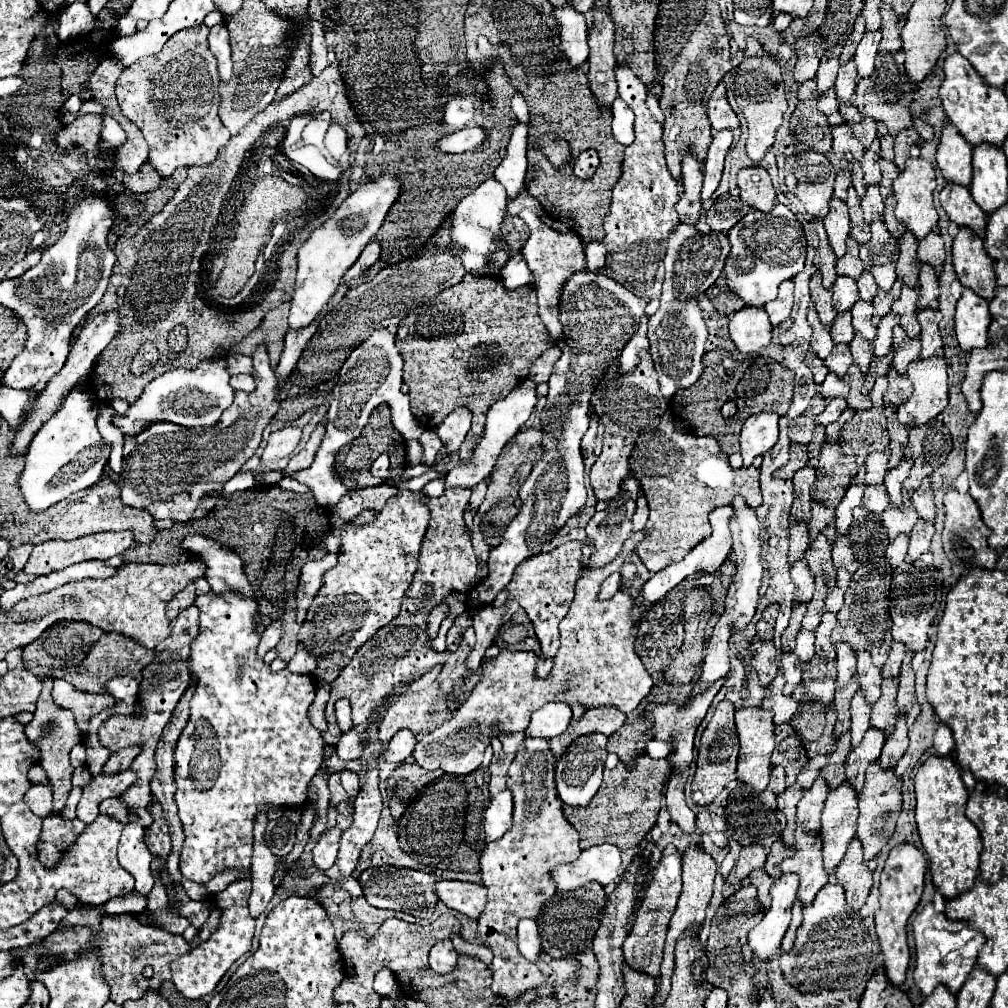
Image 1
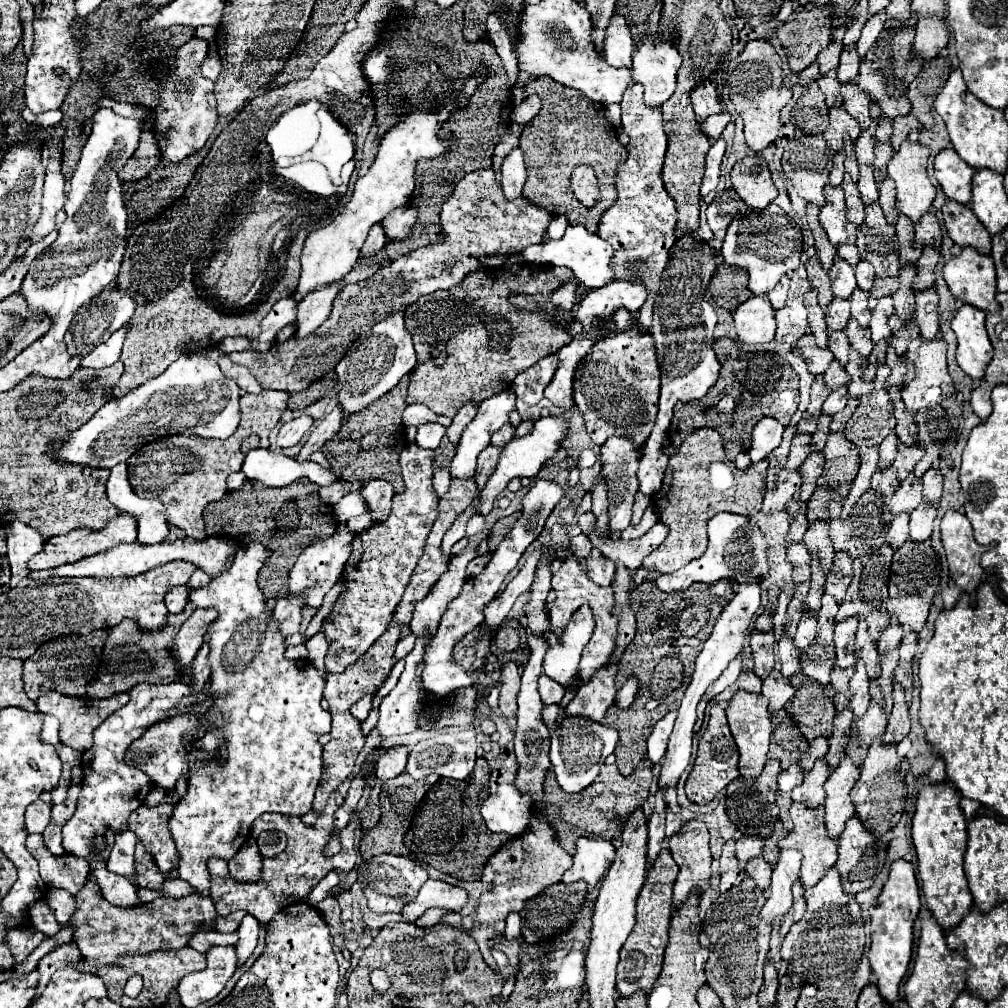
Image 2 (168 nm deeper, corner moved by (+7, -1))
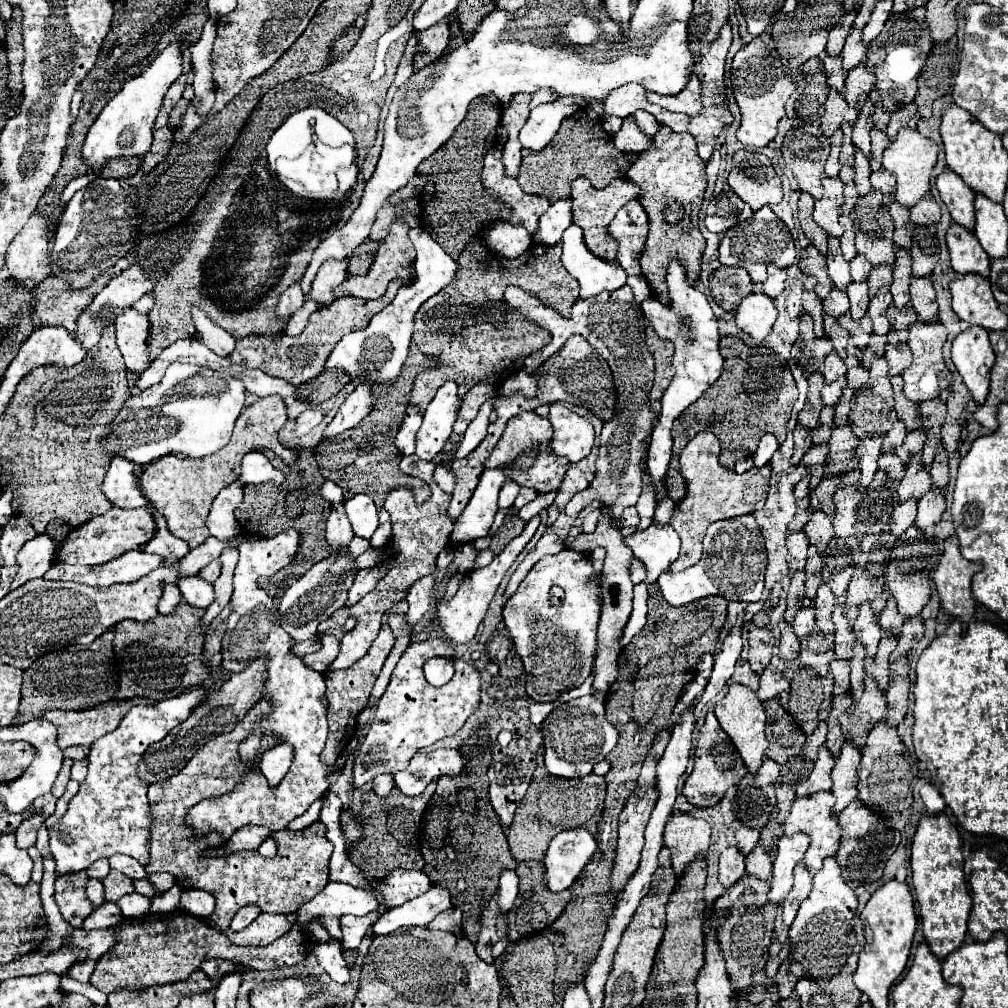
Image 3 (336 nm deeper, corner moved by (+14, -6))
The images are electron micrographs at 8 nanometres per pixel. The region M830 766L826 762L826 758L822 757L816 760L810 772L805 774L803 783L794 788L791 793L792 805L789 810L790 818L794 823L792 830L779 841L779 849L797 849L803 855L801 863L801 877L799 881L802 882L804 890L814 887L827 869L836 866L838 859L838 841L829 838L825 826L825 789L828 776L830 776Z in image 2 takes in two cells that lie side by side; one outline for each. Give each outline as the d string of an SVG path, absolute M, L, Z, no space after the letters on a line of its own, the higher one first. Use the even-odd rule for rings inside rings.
M825 757L816 760L811 771L805 774L803 783L792 791L793 802L802 803L809 807L823 805L825 802L824 783L830 773L830 766L828 766Z
M792 802L789 810L790 818L794 823L792 830L779 841L779 849L797 849L803 855L801 863L801 877L799 881L802 882L804 890L814 887L827 869L836 866L838 859L838 841L829 838L825 826L825 806L804 806L802 803Z

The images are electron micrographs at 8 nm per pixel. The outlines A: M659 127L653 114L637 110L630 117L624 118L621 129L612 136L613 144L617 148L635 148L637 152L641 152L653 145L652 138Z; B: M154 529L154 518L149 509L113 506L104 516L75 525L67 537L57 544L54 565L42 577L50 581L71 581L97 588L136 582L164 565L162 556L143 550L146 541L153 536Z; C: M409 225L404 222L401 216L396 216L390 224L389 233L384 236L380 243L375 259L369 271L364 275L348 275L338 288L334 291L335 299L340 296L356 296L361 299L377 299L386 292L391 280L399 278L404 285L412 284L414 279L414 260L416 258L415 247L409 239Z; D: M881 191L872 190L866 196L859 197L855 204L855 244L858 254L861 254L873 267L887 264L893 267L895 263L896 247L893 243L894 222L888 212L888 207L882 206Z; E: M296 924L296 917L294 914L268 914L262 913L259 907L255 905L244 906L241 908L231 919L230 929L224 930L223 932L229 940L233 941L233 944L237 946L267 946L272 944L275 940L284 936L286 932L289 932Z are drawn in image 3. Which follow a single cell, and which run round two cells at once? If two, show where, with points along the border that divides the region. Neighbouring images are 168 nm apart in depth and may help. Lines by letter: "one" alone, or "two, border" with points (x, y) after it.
A: two, border (629, 118), (639, 129), (651, 139)
B: two, border (142, 550), (127, 549), (95, 565), (53, 565)
C: one
D: one
E: two, border (261, 913), (242, 929), (230, 929)

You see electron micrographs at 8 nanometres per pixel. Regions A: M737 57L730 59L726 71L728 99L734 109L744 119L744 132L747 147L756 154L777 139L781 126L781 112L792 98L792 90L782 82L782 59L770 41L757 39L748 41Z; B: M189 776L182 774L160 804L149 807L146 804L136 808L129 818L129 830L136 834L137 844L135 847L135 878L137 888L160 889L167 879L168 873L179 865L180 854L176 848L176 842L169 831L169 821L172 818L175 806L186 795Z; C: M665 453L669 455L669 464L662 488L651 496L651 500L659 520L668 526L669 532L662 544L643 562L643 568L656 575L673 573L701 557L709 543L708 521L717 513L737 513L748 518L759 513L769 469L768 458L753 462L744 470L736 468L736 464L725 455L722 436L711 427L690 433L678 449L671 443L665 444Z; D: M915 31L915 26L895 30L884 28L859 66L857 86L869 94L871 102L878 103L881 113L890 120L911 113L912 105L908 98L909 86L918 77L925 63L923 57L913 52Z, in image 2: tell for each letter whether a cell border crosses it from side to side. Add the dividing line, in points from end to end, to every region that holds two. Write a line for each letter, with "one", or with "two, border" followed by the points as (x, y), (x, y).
A: one
B: two, border (137, 841), (141, 843), (155, 863), (155, 866), (166, 876)
C: one
D: one

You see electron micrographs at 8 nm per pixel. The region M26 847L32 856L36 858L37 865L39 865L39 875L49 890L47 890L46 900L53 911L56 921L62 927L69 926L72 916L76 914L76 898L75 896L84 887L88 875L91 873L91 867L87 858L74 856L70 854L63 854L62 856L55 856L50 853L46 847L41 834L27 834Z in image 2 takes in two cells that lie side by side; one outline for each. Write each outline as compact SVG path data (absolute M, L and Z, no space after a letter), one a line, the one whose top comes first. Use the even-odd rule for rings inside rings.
M27 834L26 847L39 865L39 875L47 887L65 889L76 896L84 887L91 867L87 858L63 854L55 856L46 847L41 834Z
M49 888L46 900L53 911L56 921L62 927L69 926L72 916L76 914L76 898L65 889Z

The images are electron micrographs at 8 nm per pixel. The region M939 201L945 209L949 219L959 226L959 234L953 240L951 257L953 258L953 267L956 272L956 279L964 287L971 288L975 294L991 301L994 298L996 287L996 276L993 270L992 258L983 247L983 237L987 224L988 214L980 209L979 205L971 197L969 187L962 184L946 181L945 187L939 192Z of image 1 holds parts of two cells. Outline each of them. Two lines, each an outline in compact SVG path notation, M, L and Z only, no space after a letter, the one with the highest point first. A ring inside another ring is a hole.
M946 181L939 201L949 219L959 227L968 226L979 238L984 237L988 214L971 197L969 187Z
M961 226L958 232L951 248L956 279L984 300L991 301L996 287L992 258L985 251L982 238L971 228Z

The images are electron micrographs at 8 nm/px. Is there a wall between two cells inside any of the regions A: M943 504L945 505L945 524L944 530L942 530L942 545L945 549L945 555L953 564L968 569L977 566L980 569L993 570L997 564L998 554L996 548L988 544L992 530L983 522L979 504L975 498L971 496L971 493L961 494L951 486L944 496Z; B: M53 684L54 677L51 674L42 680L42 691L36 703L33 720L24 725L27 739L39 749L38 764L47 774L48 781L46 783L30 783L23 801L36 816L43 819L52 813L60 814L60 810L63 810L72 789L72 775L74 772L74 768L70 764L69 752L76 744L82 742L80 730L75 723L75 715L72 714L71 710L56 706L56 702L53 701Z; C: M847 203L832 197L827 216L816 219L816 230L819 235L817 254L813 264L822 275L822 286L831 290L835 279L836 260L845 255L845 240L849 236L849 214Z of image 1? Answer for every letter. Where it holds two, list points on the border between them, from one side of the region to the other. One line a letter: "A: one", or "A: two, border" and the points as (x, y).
A: one
B: two, border (47, 781), (51, 785), (53, 812)
C: two, border (822, 219), (821, 222), (830, 248), (837, 258)

